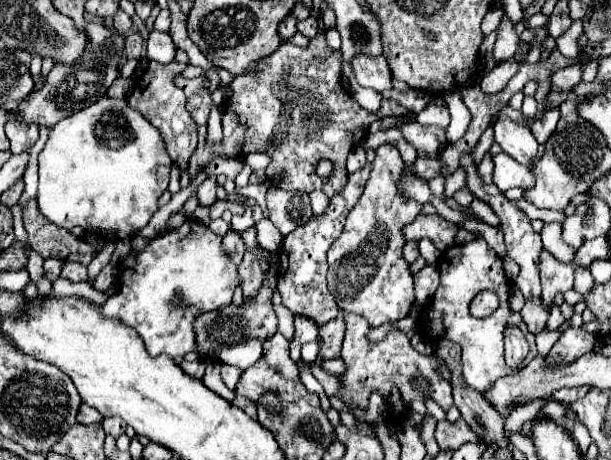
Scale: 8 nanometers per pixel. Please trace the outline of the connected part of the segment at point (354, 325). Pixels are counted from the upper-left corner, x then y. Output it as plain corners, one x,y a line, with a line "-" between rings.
343,311
343,321
345,321
345,339
343,339
341,357
347,363
347,373
343,375
345,397
353,399
361,407
367,407
369,405
367,397
373,391
379,391
387,399
387,403
391,403
391,419
399,421
407,413
411,401
415,401
415,399
423,401
423,395
413,391
411,381
413,381
413,375
425,375
431,383
429,397
433,401
437,401
443,409
453,405
451,383
447,379
443,379
437,371
441,367
441,359
437,355
435,357
425,357
425,355
417,353
411,347
409,337
399,333
397,329
391,331
383,341
371,341
367,337
367,333
371,331
371,325
361,315
353,315
353,313

